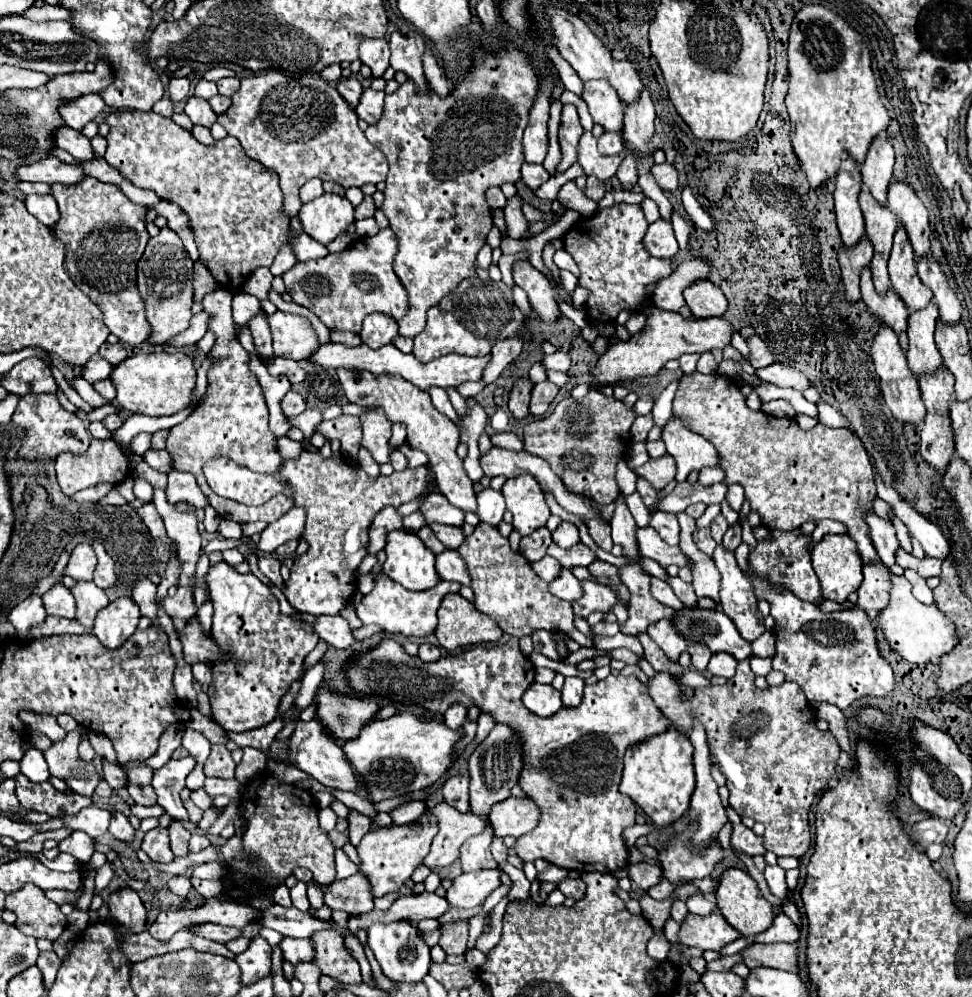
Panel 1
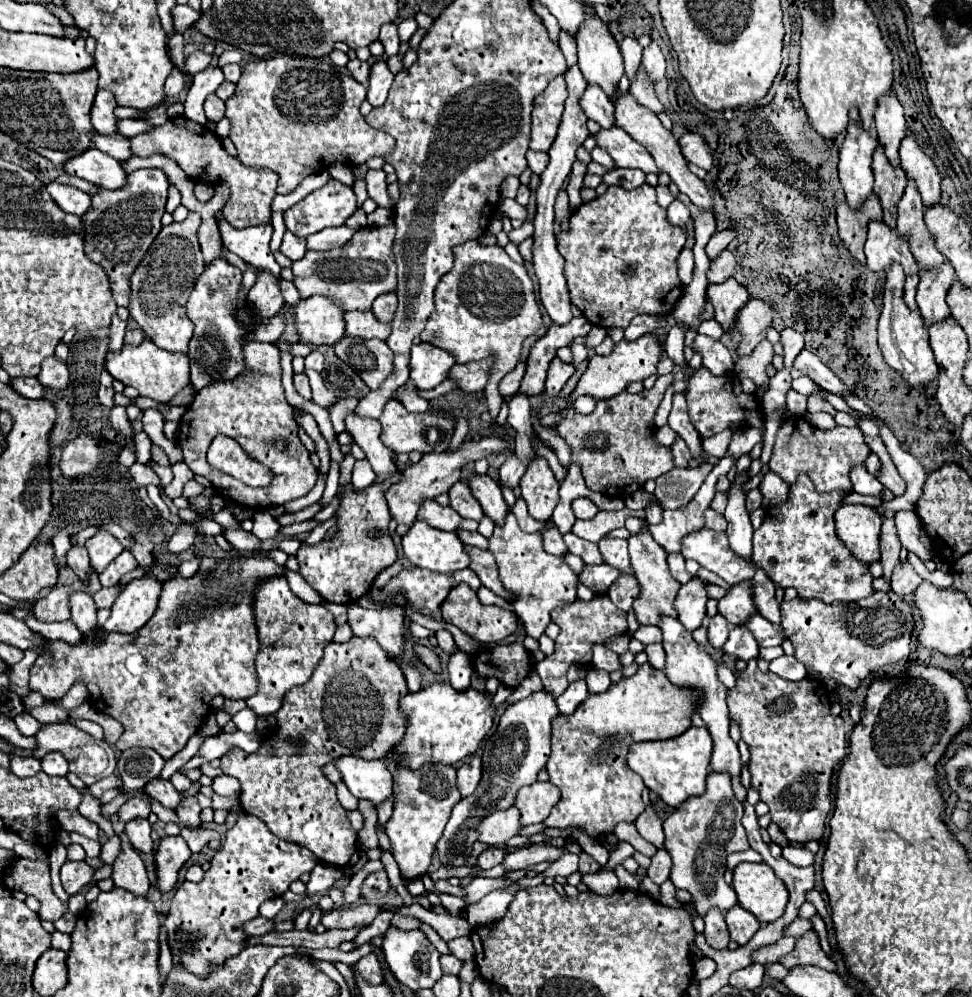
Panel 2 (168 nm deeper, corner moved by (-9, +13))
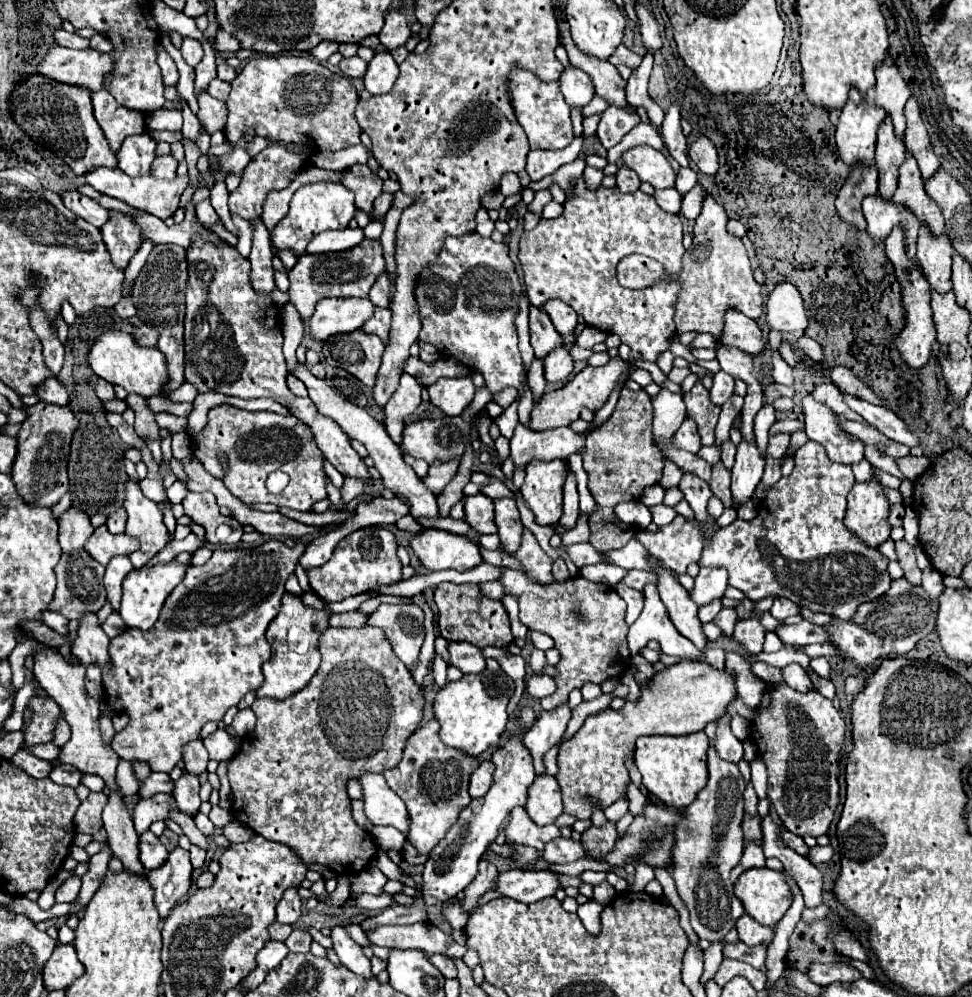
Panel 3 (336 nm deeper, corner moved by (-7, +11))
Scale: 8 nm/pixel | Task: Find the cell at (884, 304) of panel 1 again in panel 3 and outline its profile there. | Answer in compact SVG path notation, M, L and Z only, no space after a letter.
M877 196L863 198L863 214L867 218L867 232L875 242L883 242L889 232L899 224L905 232L905 244L909 258L915 258L915 242L919 220L907 210L907 206L895 206L895 202Z

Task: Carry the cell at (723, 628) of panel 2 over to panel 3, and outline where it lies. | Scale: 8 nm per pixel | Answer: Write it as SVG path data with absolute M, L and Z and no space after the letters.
M723 608L723 610L715 616L713 622L725 632L725 636L731 636L731 634L733 634L733 628L735 628L735 624L737 624L737 614L735 614L733 608Z

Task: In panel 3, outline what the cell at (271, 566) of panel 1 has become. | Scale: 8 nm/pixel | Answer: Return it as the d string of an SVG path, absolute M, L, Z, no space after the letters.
M189 492L183 498L183 508L185 508L185 514L191 516L193 522L201 524L207 530L207 540L211 544L237 546L241 542L243 526L239 522L235 522L235 518L223 516L219 512L219 506L217 506L213 494Z

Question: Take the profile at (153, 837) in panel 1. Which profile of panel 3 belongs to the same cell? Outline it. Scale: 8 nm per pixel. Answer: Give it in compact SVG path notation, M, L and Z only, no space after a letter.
M175 848L161 868L147 872L147 878L155 888L155 906L161 918L167 918L175 904L189 892L191 874L193 866L189 862L189 852L183 848Z

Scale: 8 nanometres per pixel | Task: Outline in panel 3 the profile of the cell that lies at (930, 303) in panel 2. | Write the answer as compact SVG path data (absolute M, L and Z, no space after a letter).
M921 222L917 240L917 260L931 288L941 294L951 290L951 256L953 248L947 234L943 232L939 238L931 238L931 230L927 230L927 226L923 226Z

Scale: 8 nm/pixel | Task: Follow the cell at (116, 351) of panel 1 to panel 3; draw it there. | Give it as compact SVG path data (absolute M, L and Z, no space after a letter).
M143 324L143 326L139 326L139 328L135 330L135 338L137 338L137 342L139 342L141 346L155 346L157 340L159 340L159 332L157 332L153 326Z

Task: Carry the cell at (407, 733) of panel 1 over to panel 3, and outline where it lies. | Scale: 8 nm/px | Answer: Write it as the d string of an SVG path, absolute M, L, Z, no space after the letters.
M483 670L481 674L467 674L459 682L449 682L447 688L437 692L437 698L435 698L435 704L433 704L435 718L441 724L441 730L439 730L441 740L447 746L459 748L459 750L463 750L471 756L479 756L485 750L489 750L491 746L497 746L499 738L501 738L501 734L507 726L507 704L509 704L513 692L515 692L515 682L503 670L497 670L497 672Z

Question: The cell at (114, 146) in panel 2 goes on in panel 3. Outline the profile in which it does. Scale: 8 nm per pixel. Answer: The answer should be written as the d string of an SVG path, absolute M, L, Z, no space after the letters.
M137 134L125 138L123 146L117 150L119 168L131 176L149 176L151 174L151 162L157 158L155 154L157 142L149 134Z

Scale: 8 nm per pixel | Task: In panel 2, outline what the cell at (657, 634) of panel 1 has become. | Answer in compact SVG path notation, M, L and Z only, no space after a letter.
M693 578L687 584L681 586L677 600L675 600L675 608L677 608L677 618L679 622L685 626L687 632L693 632L701 626L703 618L707 616L705 610L705 602L707 602L707 592L703 588L705 580L701 578Z

